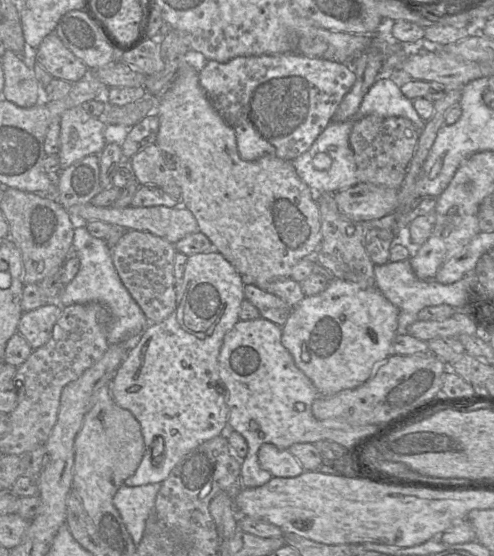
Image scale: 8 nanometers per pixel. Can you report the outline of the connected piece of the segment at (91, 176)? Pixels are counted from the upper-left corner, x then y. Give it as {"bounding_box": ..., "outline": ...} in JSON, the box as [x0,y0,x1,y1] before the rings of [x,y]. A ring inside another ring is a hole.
{"bounding_box":[57,155,101,210],"outline":[[[99,155],[86,156],[59,172],[57,200],[66,210],[89,203],[101,191]]]}

